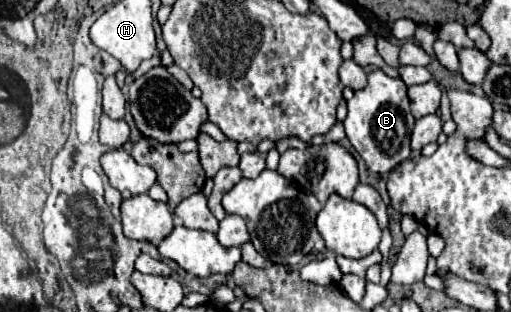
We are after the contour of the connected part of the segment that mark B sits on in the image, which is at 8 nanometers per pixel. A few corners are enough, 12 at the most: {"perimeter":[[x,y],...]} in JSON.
{"perimeter":[[373,70],[349,100],[345,132],[367,168],[409,158],[411,116],[401,78]]}

